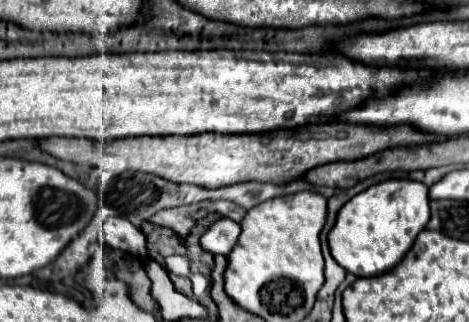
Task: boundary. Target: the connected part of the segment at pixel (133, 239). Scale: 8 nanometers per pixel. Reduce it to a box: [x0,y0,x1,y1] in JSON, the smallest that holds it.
[104,216,148,260]

